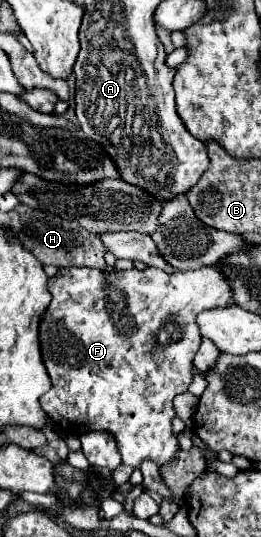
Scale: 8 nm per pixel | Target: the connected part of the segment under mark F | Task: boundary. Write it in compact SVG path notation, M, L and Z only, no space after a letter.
M212 265L212 267L200 267L196 271L164 273L162 269L154 269L154 267L146 267L142 271L136 267L130 271L100 271L100 269L88 269L88 267L68 267L68 269L60 269L58 275L48 281L48 289L52 295L52 303L46 309L40 323L40 343L42 343L42 359L48 369L52 387L48 393L40 397L40 407L46 411L48 417L58 421L64 433L80 437L88 431L110 431L116 437L118 451L124 453L124 465L132 469L138 469L144 461L152 461L158 467L164 467L166 463L176 461L176 453L180 451L180 445L178 445L178 437L172 433L172 419L176 417L172 399L184 393L192 381L192 359L200 347L200 331L196 325L196 315L200 311L206 311L212 307L226 307L232 303L232 291L228 287L228 281L220 273L220 269Z

